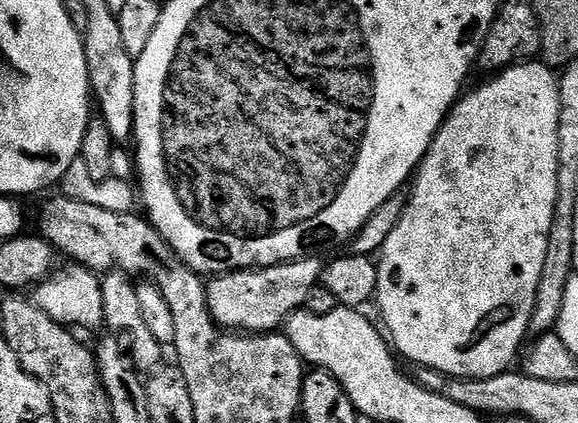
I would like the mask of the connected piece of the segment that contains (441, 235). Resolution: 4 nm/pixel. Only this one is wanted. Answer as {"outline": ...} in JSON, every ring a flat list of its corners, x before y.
{"outline":[[530,59,522,61,519,65,512,65,509,69,502,69,490,77,493,78,486,85,479,86,474,93,466,92,450,109,448,117,441,124,441,129,433,138,431,147,416,170,409,202,403,211,403,219,399,219,399,227,391,231,377,261,375,301,376,304,381,304,381,313,385,316,384,328,396,352,402,358,405,356,407,360,414,361,417,367,434,369,452,377,490,377,496,373,504,373,512,366,509,364,516,359,517,352,520,351,521,344,529,333,531,315,543,275,543,261,547,259,549,232,553,226,557,202,561,123,561,86,558,74,540,60]]}

